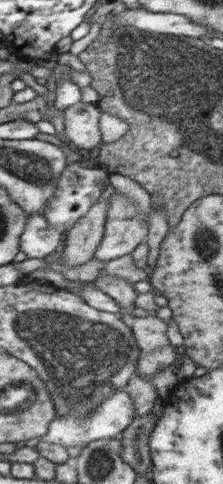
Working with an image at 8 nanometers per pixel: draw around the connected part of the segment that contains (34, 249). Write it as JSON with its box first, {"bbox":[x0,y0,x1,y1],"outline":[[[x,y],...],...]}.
{"bbox":[20,214,63,258],"outline":[[[28,214],[20,236],[20,250],[27,254],[27,258],[46,258],[61,250],[63,240],[63,232],[50,225],[44,214]]]}

